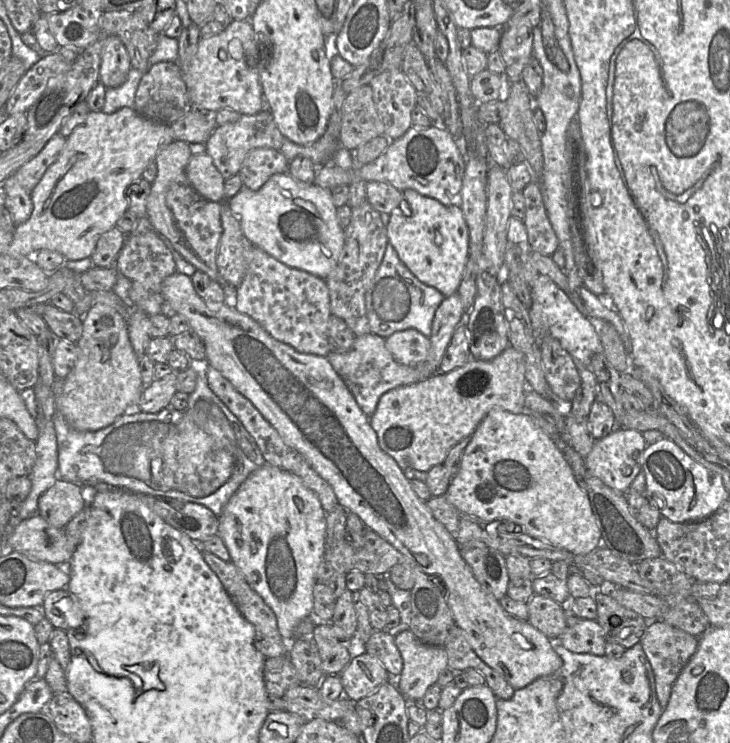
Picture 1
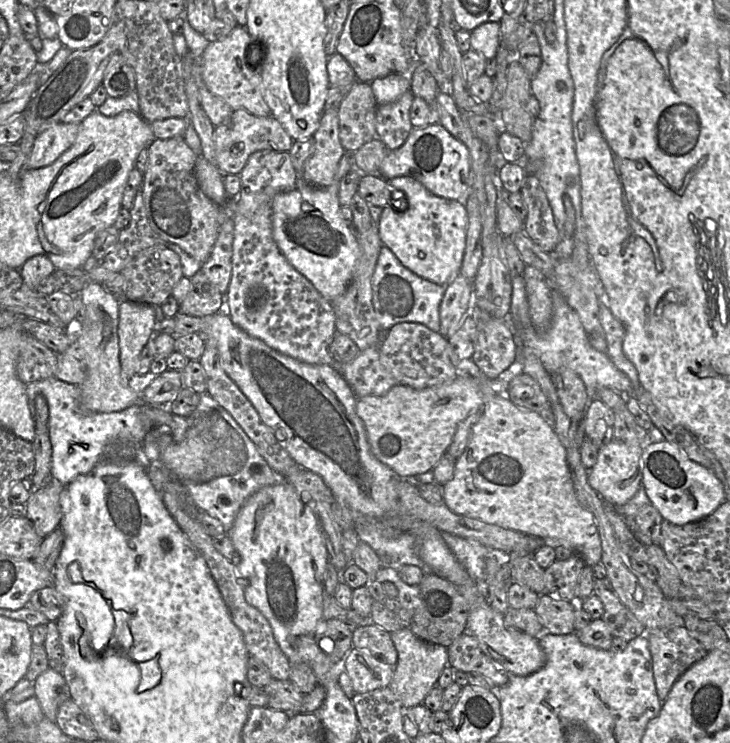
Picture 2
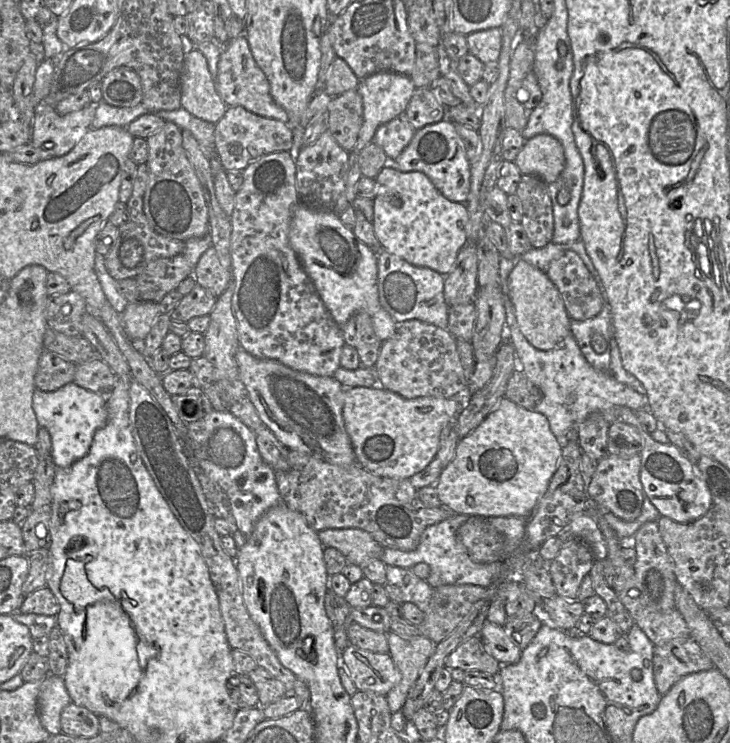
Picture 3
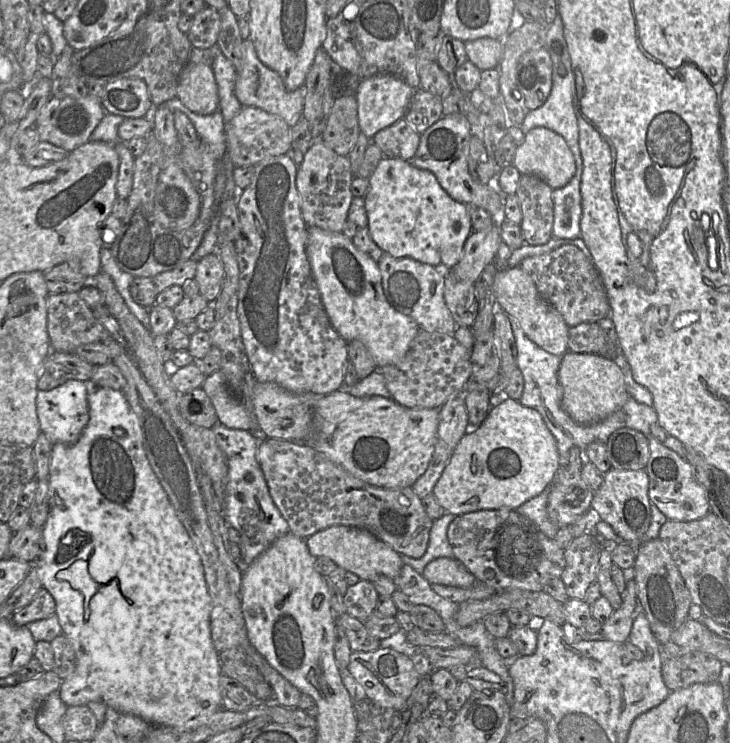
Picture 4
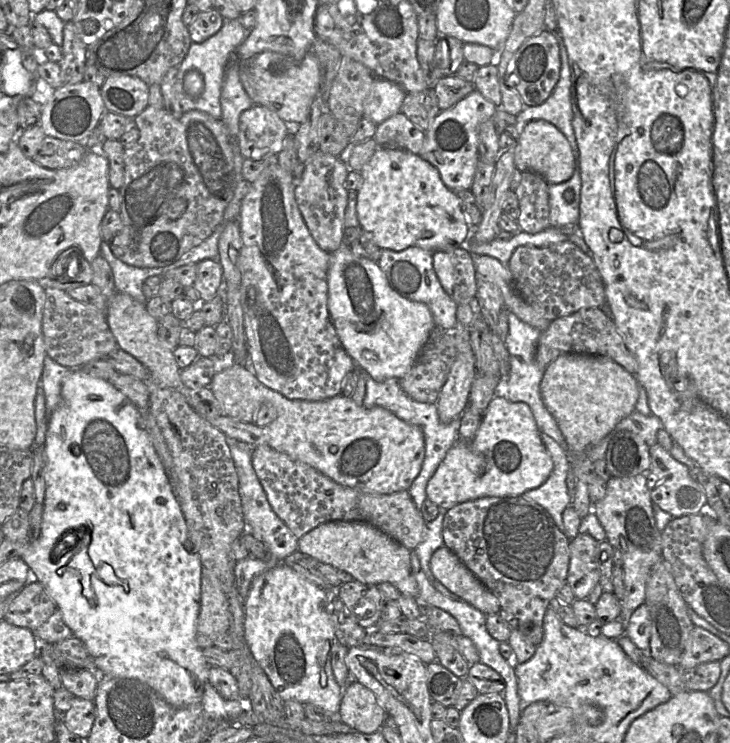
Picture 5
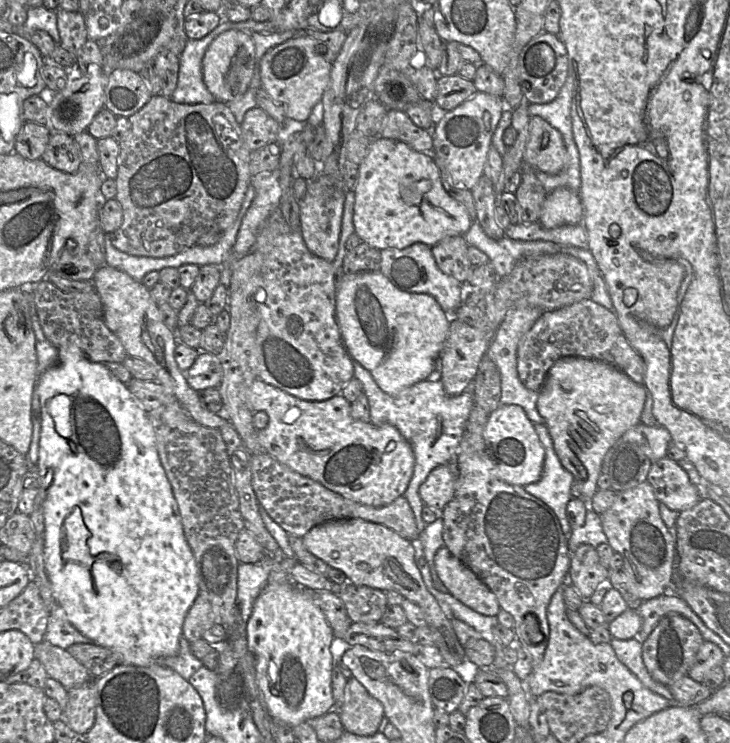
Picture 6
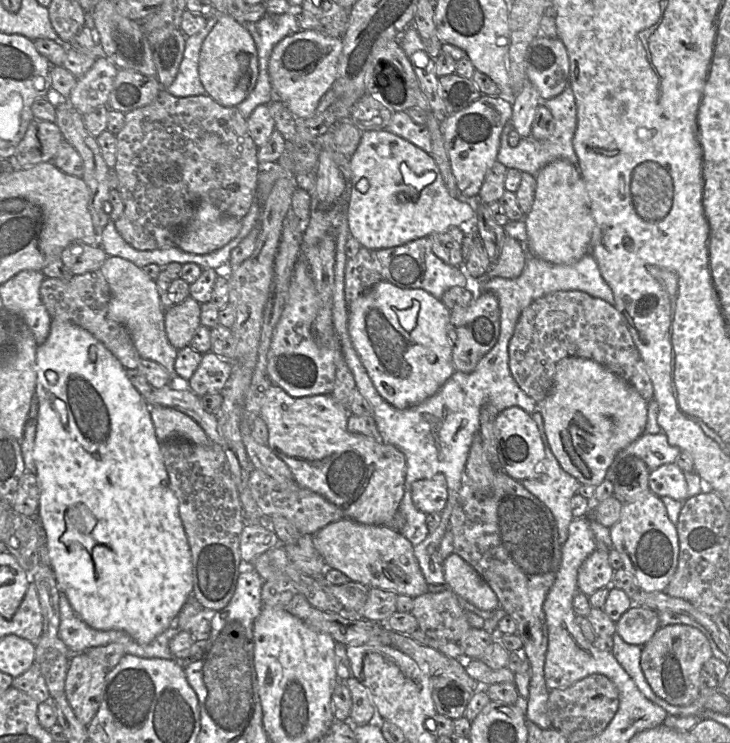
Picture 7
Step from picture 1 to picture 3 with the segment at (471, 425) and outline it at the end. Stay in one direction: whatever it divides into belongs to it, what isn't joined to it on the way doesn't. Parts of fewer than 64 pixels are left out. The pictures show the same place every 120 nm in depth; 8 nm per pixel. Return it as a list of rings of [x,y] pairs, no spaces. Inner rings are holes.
[[[354,387],[344,391],[343,419],[360,466],[376,476],[409,479],[436,457],[443,428],[457,418],[461,408],[459,398],[405,399],[384,388]]]

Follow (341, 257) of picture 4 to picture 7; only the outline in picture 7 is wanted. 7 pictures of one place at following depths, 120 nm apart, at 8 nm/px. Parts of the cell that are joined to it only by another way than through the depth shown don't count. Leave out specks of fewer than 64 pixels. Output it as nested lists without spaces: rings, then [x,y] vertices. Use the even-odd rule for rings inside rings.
[[[382,280],[349,306],[352,343],[378,393],[397,409],[416,406],[436,394],[454,374],[452,343],[448,338],[449,310],[423,289],[402,289]]]

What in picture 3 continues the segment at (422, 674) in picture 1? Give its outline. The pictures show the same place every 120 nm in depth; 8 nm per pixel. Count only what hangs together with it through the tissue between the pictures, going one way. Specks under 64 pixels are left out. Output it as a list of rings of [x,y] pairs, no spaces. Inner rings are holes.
[[[394,632],[387,634],[389,654],[400,672],[400,681],[386,695],[392,713],[401,711],[413,687],[437,644],[422,636],[402,637]]]

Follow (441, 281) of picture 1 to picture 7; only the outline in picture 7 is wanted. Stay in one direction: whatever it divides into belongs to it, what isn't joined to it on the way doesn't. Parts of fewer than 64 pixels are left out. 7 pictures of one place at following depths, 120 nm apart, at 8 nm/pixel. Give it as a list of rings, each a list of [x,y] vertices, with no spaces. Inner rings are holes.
[[[387,129],[362,131],[361,140],[355,153],[350,157],[351,169],[351,193],[347,208],[347,218],[350,236],[357,239],[362,247],[371,250],[380,250],[406,244],[421,237],[429,237],[435,233],[441,233],[451,227],[463,229],[466,225],[474,222],[475,204],[473,202],[463,202],[452,197],[444,183],[440,170],[432,156],[408,140],[389,132]]]

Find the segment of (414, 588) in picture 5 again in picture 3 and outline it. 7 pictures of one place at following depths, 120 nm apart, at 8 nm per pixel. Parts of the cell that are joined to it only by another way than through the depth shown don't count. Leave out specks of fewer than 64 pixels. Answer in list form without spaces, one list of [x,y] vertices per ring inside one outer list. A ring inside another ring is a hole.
[[[358,528],[327,529],[318,532],[324,547],[338,549],[348,564],[360,565],[370,559],[381,559],[384,547],[367,531]]]

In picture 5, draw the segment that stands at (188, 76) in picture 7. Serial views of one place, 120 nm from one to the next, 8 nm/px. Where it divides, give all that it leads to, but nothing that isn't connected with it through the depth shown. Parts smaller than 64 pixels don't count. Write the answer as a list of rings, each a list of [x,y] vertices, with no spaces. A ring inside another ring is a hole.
[[[238,19],[225,20],[221,29],[216,34],[202,43],[191,43],[187,55],[178,66],[175,82],[175,96],[184,112],[198,110],[209,114],[215,119],[221,119],[220,97],[224,71],[227,64],[234,57],[236,48],[248,35],[249,30],[244,28]],[[191,70],[199,71],[204,79],[204,91],[198,98],[191,97],[183,89],[183,78],[185,74]]]

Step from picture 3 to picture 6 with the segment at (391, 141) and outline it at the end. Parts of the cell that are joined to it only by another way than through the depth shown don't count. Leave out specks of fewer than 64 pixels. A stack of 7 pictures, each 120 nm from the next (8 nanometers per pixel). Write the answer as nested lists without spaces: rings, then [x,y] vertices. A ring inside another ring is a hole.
[[[388,109],[379,136],[402,141],[419,152],[433,150],[431,131],[416,126],[404,111]]]

